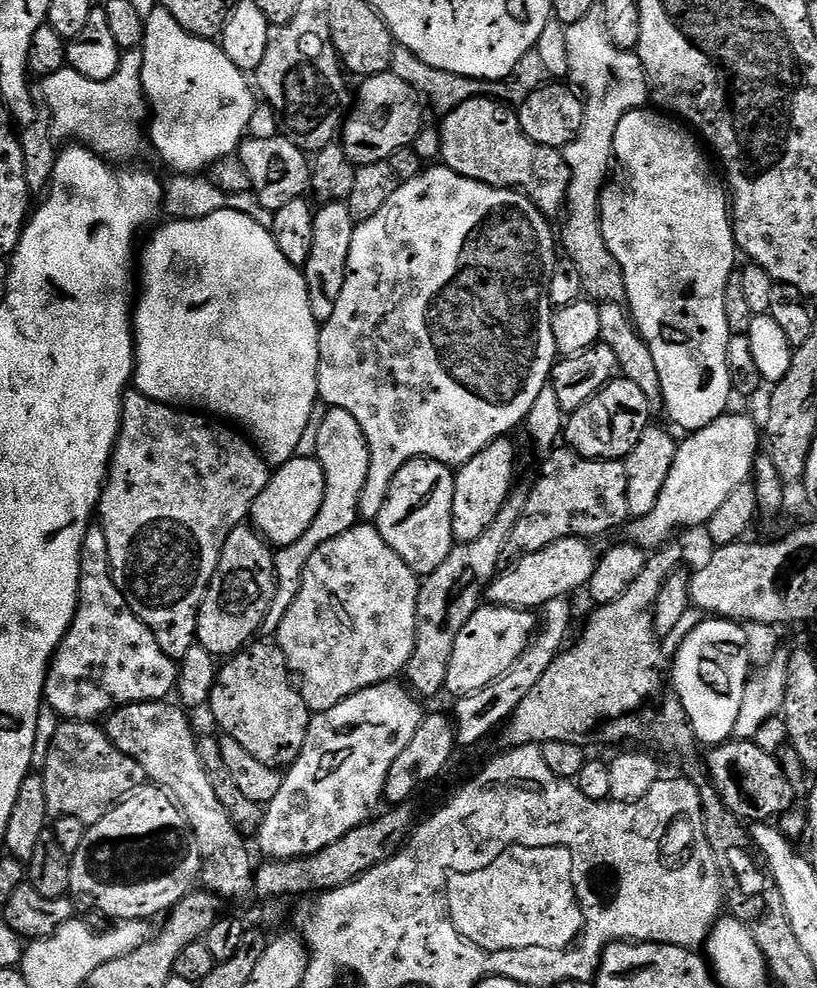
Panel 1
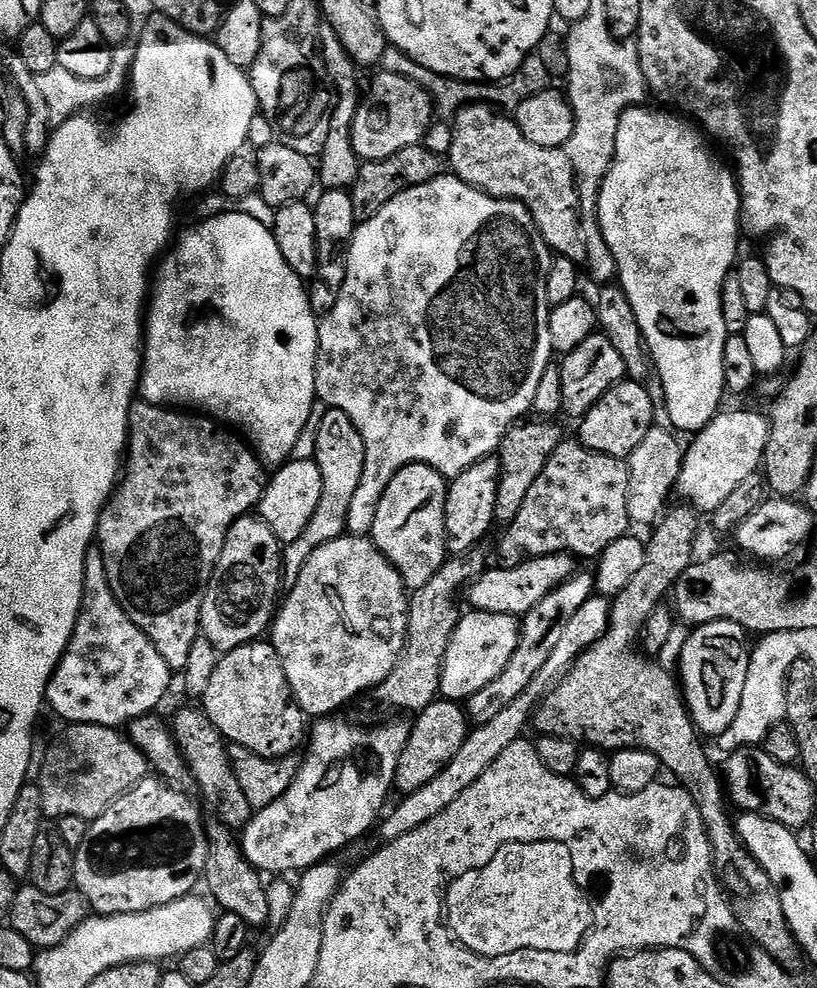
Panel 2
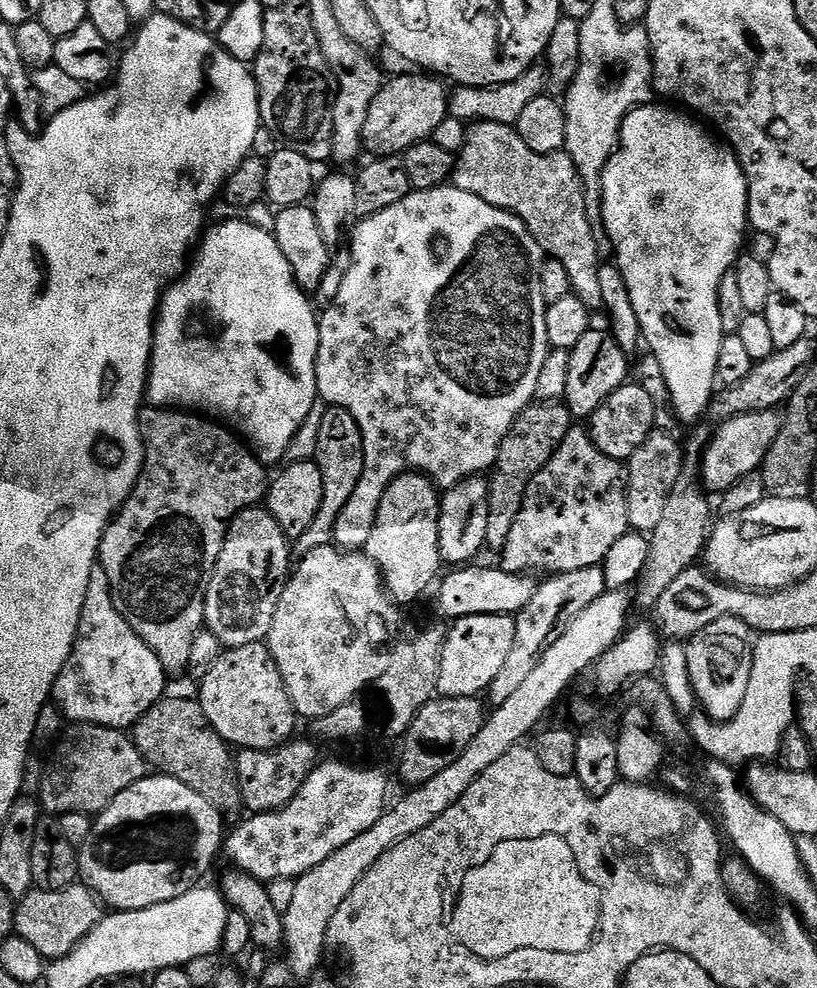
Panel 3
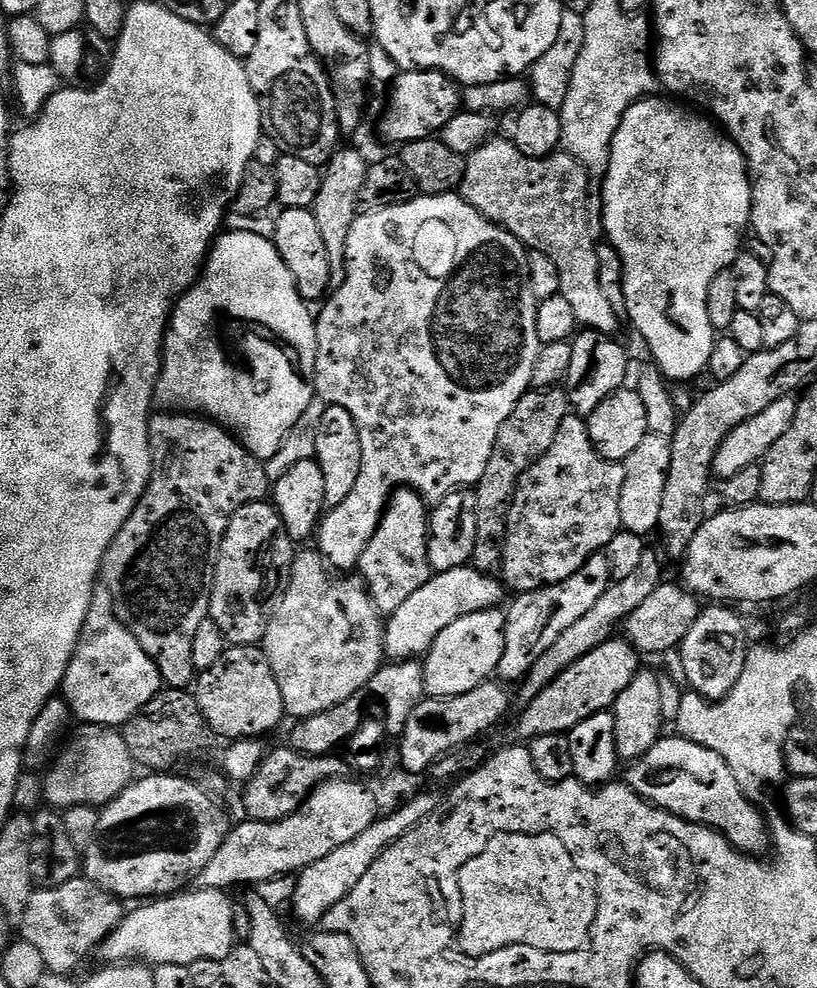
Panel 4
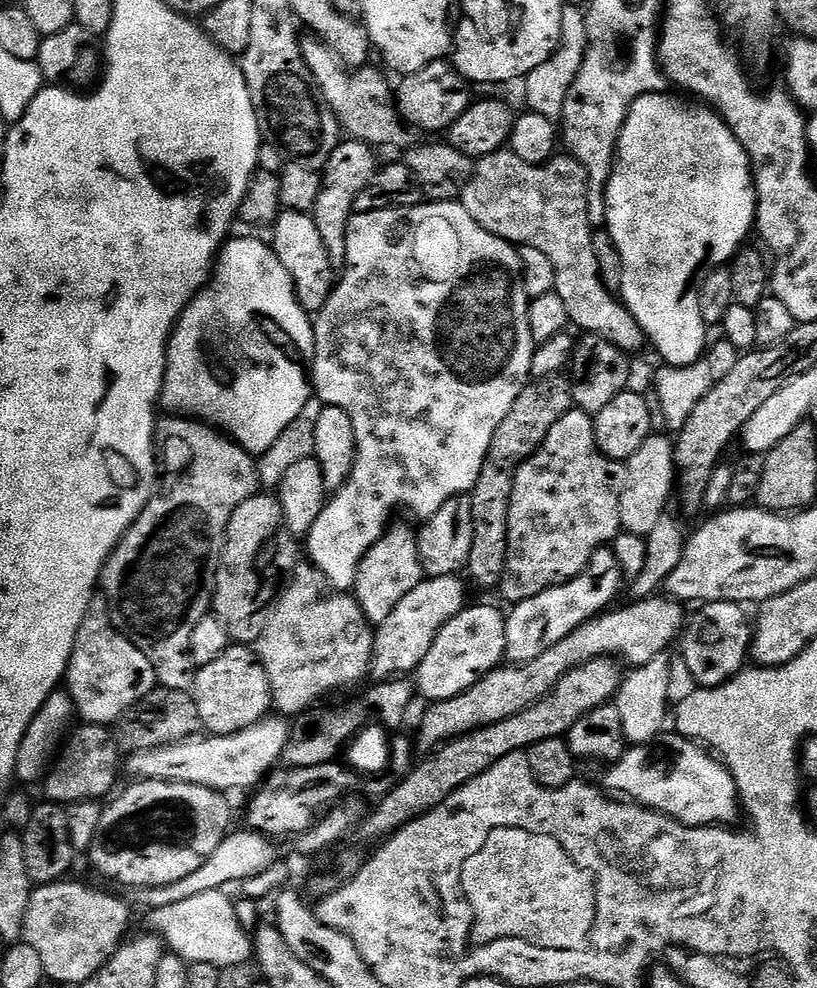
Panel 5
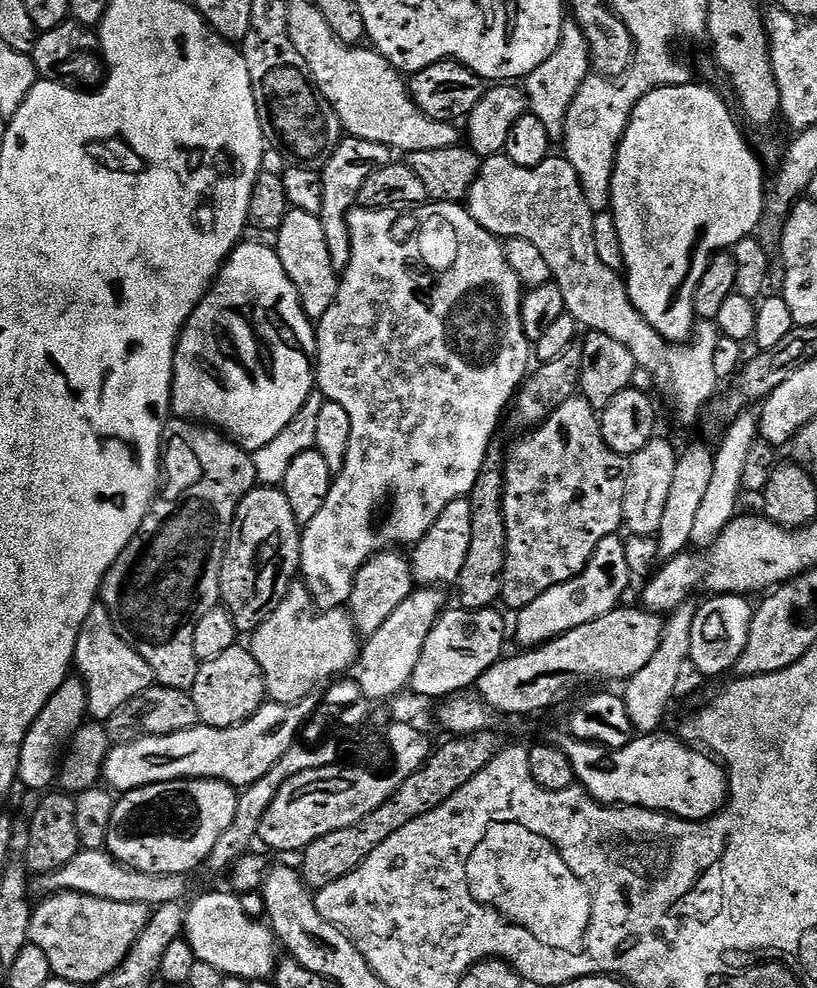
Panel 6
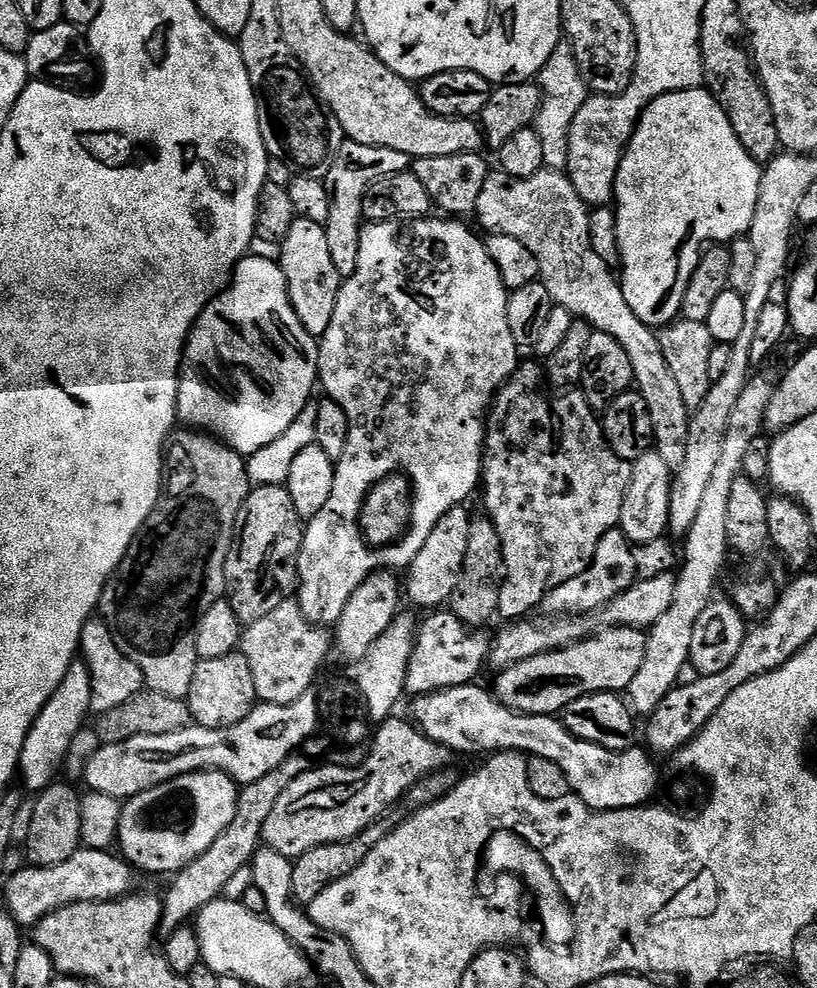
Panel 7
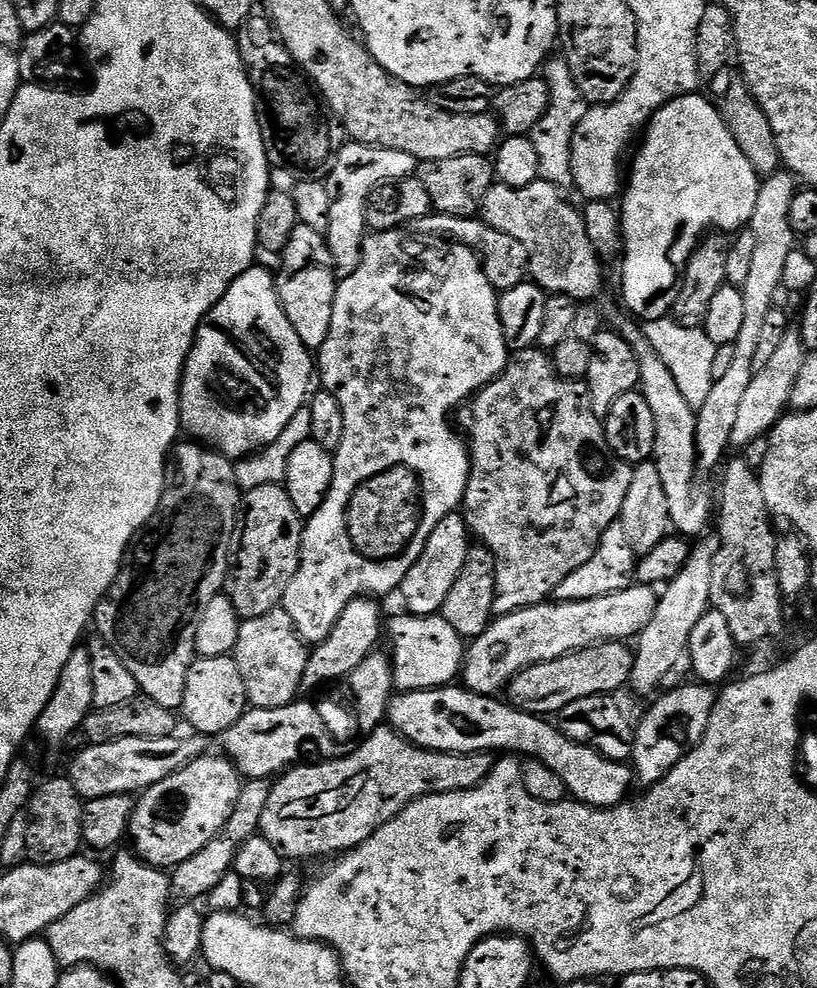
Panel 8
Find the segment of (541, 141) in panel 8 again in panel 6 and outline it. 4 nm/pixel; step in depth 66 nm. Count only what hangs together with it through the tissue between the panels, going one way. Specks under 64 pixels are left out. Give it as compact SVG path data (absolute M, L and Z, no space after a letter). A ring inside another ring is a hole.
M568 18L562 26L562 34L559 36L559 44L554 54L546 63L538 66L538 69L525 77L524 89L528 95L528 106L531 115L538 118L547 130L547 134L554 142L561 141L564 135L566 114L569 113L573 98L584 80L591 73L591 60L589 58L588 43L585 34L575 19Z

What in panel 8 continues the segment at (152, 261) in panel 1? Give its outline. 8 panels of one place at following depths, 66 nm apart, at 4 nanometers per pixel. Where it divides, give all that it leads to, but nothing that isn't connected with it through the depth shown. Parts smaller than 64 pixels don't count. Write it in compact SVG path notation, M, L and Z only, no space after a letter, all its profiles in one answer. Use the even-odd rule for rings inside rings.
M253 266L247 268L240 277L226 290L226 294L217 302L210 311L208 317L202 321L196 331L196 337L192 343L192 349L188 355L188 361L184 363L184 375L180 377L180 427L185 433L189 432L193 441L199 442L215 451L223 452L229 458L243 458L251 453L258 452L265 448L278 434L282 434L282 429L286 427L286 422L298 414L300 408L305 407L309 399L308 383L314 380L314 356L307 346L298 338L294 326L290 326L290 318L286 318L286 310L280 304L280 290L278 280L264 268Z

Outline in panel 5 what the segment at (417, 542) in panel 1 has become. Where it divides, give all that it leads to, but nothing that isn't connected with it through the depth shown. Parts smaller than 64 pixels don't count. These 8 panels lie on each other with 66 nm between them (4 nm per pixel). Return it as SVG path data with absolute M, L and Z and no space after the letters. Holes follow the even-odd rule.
M395 528L385 531L384 537L365 554L360 567L356 569L354 595L362 614L373 626L386 622L394 606L398 606L398 602L402 602L402 598L406 598L406 594L410 594L410 590L414 590L414 586L418 586L425 579L416 545L417 533Z

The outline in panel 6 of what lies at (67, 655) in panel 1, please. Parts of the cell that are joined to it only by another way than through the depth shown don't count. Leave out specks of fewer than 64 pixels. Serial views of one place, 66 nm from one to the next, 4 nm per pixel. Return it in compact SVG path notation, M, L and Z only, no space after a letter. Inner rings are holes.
M97 602L90 614L86 614L86 622L82 622L76 643L74 668L88 691L89 717L96 722L108 720L114 710L126 706L130 698L142 694L154 684L150 666L146 666L144 659L131 646L122 642L103 602Z

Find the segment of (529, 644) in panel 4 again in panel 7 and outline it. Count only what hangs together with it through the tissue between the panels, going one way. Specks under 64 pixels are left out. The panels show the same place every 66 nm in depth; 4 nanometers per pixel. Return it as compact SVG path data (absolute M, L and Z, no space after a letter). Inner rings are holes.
M614 527L598 542L598 550L594 554L592 564L578 578L570 578L570 582L562 582L552 593L544 599L543 611L548 611L547 615L552 618L571 618L573 616L586 616L589 614L599 613L606 605L618 598L628 587L636 583L636 571L634 570L634 554L632 553L633 545L629 544L619 527Z

